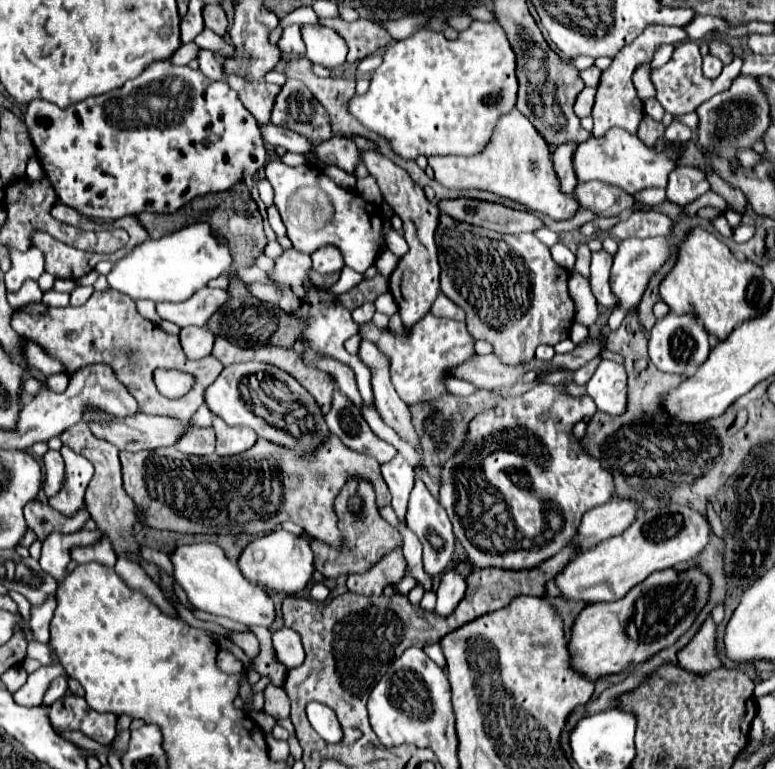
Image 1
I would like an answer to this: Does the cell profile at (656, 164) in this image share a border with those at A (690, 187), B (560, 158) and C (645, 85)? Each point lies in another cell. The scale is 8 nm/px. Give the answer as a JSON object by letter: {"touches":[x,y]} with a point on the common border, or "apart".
{"A":{"touches":[669,176]},"B":{"touches":[573,163]},"C":"apart"}

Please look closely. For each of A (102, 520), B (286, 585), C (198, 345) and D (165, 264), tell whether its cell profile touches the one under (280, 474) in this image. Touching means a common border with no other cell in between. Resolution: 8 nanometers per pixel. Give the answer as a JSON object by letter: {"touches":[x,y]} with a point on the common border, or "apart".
{"A":{"touches":[124,487]},"B":{"touches":[267,533]},"C":"apart","D":"apart"}

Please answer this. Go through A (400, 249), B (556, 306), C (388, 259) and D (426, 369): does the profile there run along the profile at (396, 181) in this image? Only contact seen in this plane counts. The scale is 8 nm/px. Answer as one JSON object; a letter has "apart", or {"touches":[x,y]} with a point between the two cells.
{"A":{"touches":[406,244]},"B":{"touches":[437,252]},"C":{"touches":[394,269]},"D":{"touches":[419,320]}}

